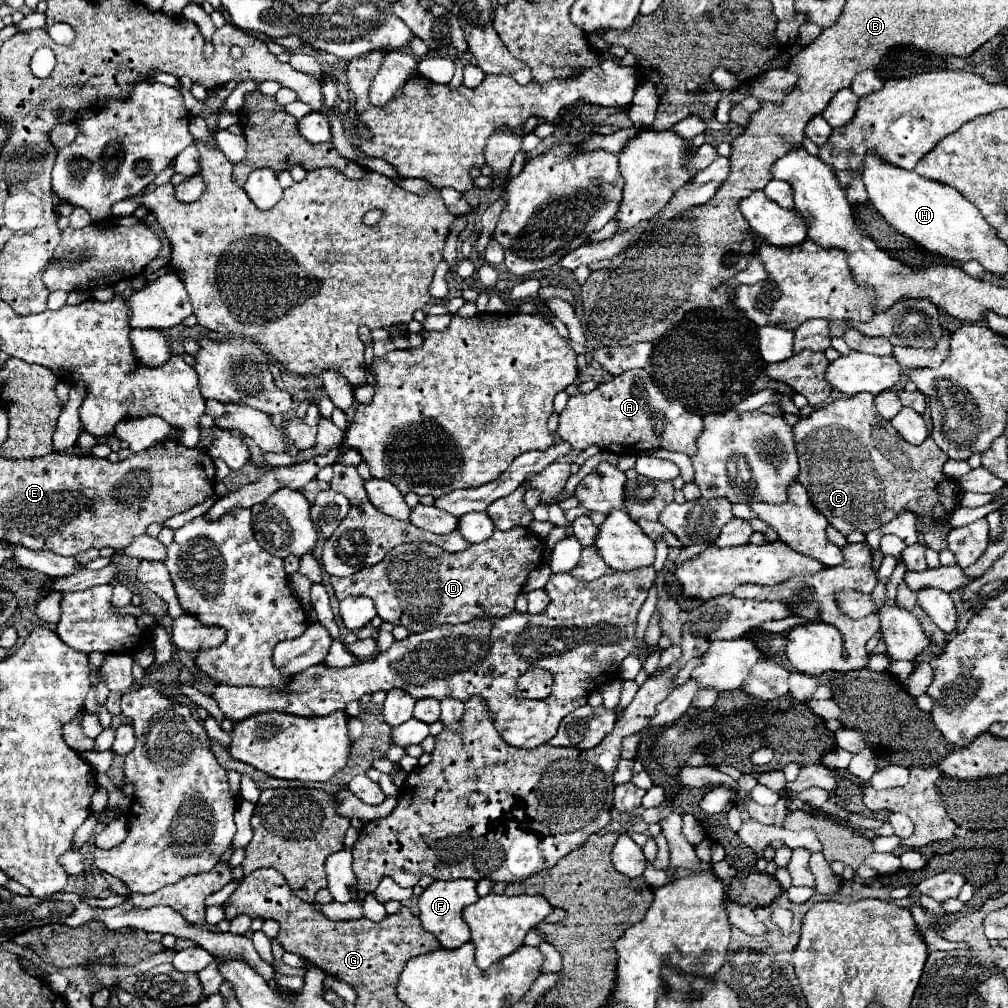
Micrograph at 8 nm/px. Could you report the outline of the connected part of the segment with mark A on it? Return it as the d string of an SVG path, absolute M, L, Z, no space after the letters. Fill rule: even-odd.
M632 369L600 383L600 387L590 393L570 395L560 413L558 435L560 439L570 441L576 451L598 447L602 451L624 455L624 451L646 453L668 449L692 457L692 453L696 453L696 435L700 435L703 423L703 417L688 411L684 403L662 397L660 389L644 369Z

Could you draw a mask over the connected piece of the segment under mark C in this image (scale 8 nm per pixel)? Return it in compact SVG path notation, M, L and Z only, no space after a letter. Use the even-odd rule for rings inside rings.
M858 393L850 399L838 399L822 409L816 409L806 419L800 419L794 429L796 455L800 461L800 477L798 481L806 487L812 505L832 523L842 535L850 531L868 533L878 529L880 525L892 521L900 511L912 511L918 517L916 527L926 531L926 545L934 551L942 551L946 547L946 537L942 535L942 525L946 523L950 511L958 507L958 485L956 481L948 481L942 473L942 465L946 461L944 451L928 437L922 445L906 443L898 431L876 413L874 395Z

